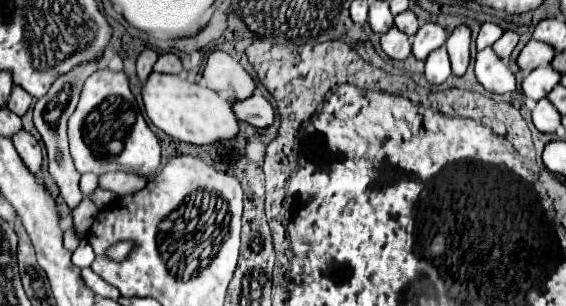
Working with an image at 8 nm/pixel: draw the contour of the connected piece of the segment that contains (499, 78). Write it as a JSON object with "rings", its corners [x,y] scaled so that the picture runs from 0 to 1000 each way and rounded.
{"rings":[[[867,154],[843,173],[839,245],[843,245],[843,265],[867,304],[903,304],[903,297],[910,297],[910,245],[878,186],[878,173]]]}

